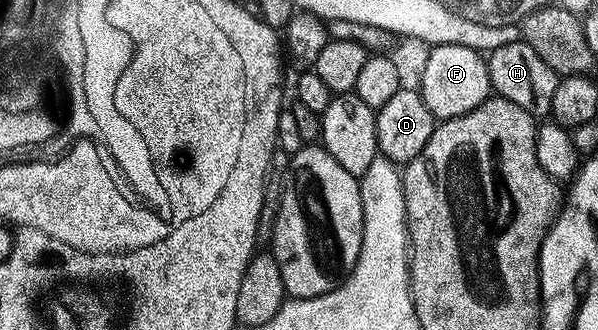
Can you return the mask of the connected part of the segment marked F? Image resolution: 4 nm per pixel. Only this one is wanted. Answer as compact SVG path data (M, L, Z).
M434 46L429 63L425 63L417 92L423 97L425 107L429 107L437 119L460 117L473 111L493 93L484 54L465 46Z

